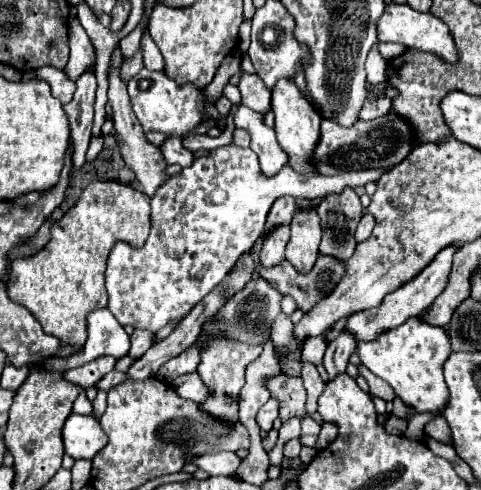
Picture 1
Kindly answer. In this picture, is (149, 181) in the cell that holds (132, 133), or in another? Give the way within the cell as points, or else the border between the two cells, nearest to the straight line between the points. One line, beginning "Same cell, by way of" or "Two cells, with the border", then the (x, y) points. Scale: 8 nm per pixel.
Same cell, by way of (138, 157)

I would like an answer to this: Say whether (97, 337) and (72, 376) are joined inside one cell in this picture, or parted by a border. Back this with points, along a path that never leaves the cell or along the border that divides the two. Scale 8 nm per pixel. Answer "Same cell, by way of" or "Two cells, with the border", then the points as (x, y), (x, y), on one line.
Two cells, with the border (65, 371), (87, 364), (92, 360), (96, 360), (96, 358), (100, 358), (100, 356), (113, 356), (117, 360)

